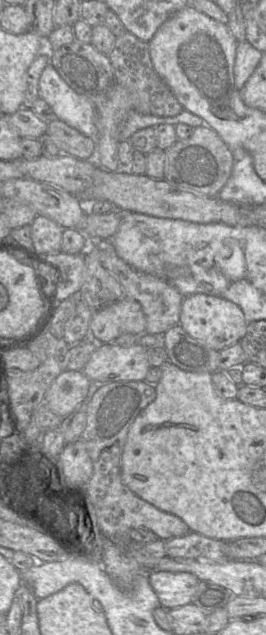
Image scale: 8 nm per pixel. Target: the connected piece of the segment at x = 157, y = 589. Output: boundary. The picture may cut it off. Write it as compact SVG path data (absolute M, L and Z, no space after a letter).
M161 570L149 571L148 579L160 605L168 610L191 603L200 581L189 572Z

